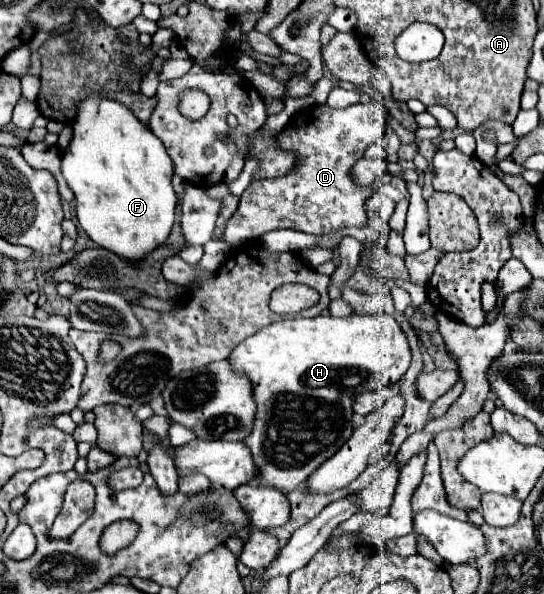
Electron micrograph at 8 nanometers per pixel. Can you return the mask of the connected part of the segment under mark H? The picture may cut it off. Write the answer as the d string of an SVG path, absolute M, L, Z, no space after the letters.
M317 315L313 319L283 319L263 327L233 347L227 361L233 373L243 371L247 375L257 403L253 431L243 441L251 449L257 467L255 483L275 487L287 495L345 445L353 433L351 405L355 395L397 383L411 363L411 351L401 327L389 315L349 315L341 319Z

